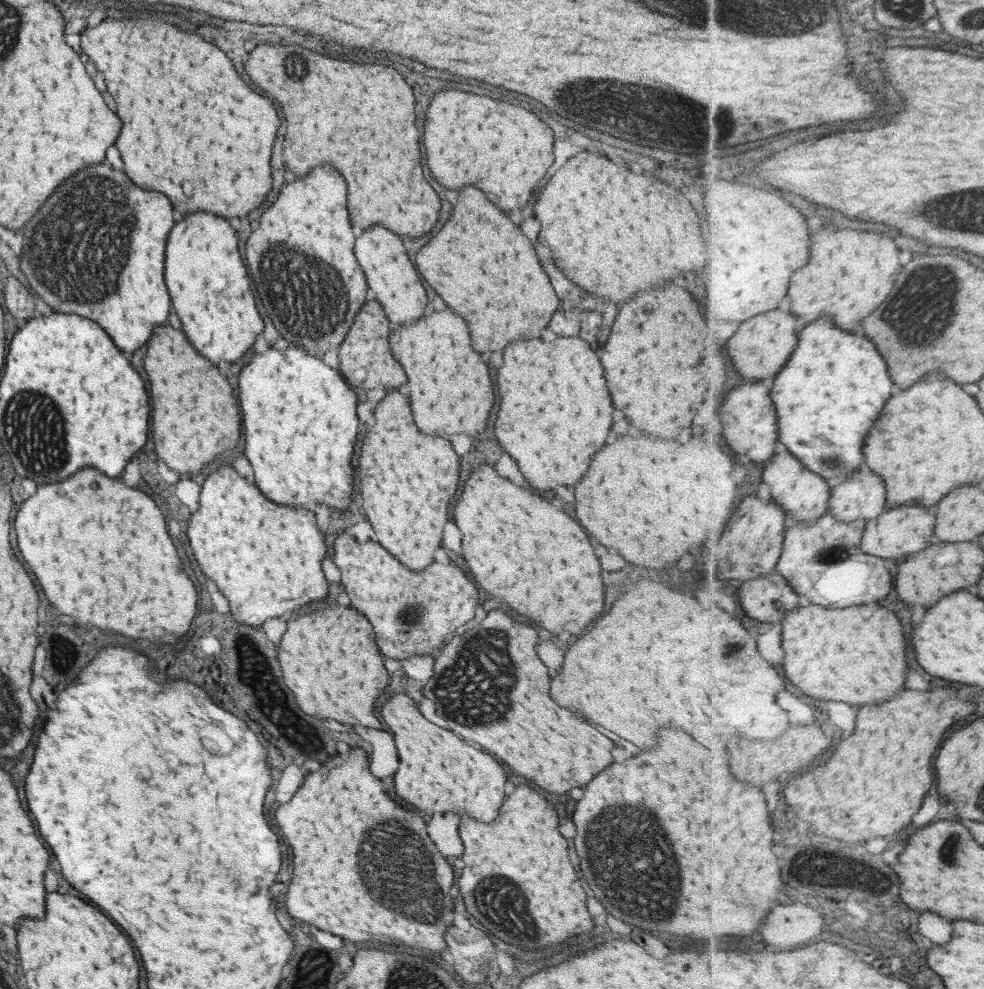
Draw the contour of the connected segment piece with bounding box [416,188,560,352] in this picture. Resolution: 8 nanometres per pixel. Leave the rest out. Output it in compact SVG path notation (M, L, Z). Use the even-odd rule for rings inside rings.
M462 188L462 192L458 194L458 204L454 206L452 220L428 242L428 246L420 248L416 266L424 280L434 288L434 292L448 304L448 308L452 306L452 312L468 322L474 342L472 346L476 348L476 352L502 352L502 340L538 338L560 306L560 300L554 294L550 280L538 262L532 242L506 218L506 214L502 214L492 202L488 202L486 194L478 188Z

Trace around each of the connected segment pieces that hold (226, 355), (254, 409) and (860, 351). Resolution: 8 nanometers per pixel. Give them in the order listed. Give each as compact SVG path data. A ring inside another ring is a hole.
M198 212L172 227L165 248L164 280L176 316L194 348L214 364L236 362L264 332L250 278L228 220Z
M289 346L286 348L286 350L274 350L274 347L270 348L268 352L264 352L264 354L260 353L258 356L254 356L252 360L250 360L250 364L248 366L244 366L244 370L240 372L240 384L238 384L238 400L240 400L240 408L242 408L242 420L244 420L244 440L246 440L246 458L250 460L250 464L252 464L252 468L254 468L254 476L256 476L256 486L260 488L260 492L264 492L264 496L268 496L268 500L272 500L272 502L276 502L276 504L282 504L286 506L295 506L295 508L299 507L306 507L308 509L314 508L314 506L310 507L308 504L325 504L327 507L329 507L335 516L338 517L338 515L341 512L345 512L347 509L349 509L350 502L350 496L352 496L352 492L354 492L354 466L352 466L352 458L354 458L354 446L356 446L356 436L358 436L358 426L360 426L360 422L358 422L358 416L356 416L356 404L358 404L358 398L356 398L356 394L346 386L348 382L345 380L345 377L336 369L331 368L330 366L326 366L320 358L316 358L312 353L308 352L306 349L303 349L302 347L292 347Z
M824 318L802 332L796 356L792 356L788 368L784 368L776 380L772 396L779 412L781 442L812 472L828 479L832 487L846 482L864 468L866 438L894 394L894 380L888 364L872 340L838 330L830 318Z

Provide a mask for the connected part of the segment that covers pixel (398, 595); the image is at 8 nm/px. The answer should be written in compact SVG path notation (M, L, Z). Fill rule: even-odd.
M346 529L341 530L341 534L334 543L334 564L340 569L341 581L344 590L348 592L350 604L356 610L364 610L364 616L372 622L376 642L380 648L386 648L382 654L388 658L404 660L414 654L432 654L426 652L434 646L444 646L448 636L458 628L464 626L474 618L474 610L478 604L478 590L476 586L468 580L468 576L462 572L462 568L454 564L432 564L424 572L410 572L404 568L390 552L386 552L377 541L357 542L347 533Z

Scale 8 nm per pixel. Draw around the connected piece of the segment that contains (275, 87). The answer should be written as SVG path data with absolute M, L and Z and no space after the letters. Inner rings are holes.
M262 44L258 48L252 50L250 54L250 60L246 62L246 72L248 76L252 78L252 82L256 82L256 76L258 78L264 78L264 70L272 72L272 82L268 84L270 86L270 94L274 94L272 98L278 100L278 104L282 106L286 118L290 120L288 124L288 134L286 134L286 146L284 146L284 162L288 166L290 172L294 172L296 176L304 176L308 174L314 166L320 166L320 164L332 164L344 178L346 178L346 184L348 184L348 208L350 208L350 220L354 226L358 226L360 230L366 230L370 228L372 224L384 224L384 228L396 232L398 236L408 236L408 238L416 238L416 236L422 236L426 232L430 232L440 216L440 198L438 194L432 190L432 186L424 180L424 172L422 172L422 160L420 160L420 132L416 128L416 100L414 100L414 94L412 94L412 88L404 82L402 74L396 72L394 68L386 68L386 66L368 66L368 64L352 64L352 62L340 62L340 60L332 60L332 58L326 58L326 56L320 56L312 50L304 50L300 46L268 46L268 44Z

